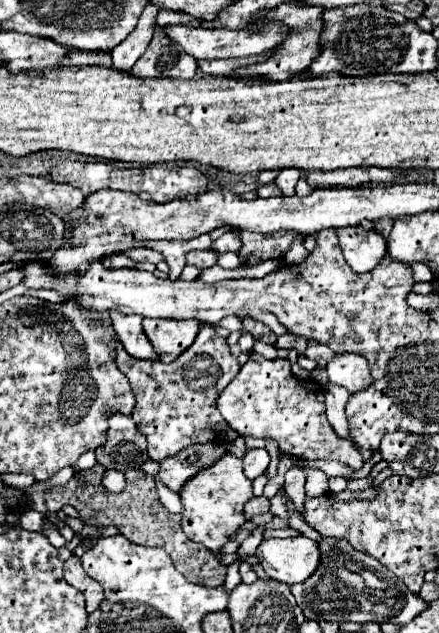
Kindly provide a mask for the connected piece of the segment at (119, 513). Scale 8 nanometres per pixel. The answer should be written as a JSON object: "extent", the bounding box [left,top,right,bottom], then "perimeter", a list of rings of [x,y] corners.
{"extent":[44,463,226,587],"perimeter":[[[96,463],[88,471],[76,471],[74,477],[66,485],[48,489],[44,495],[48,511],[58,513],[66,505],[70,505],[78,511],[84,525],[92,525],[92,527],[114,525],[114,527],[118,527],[120,535],[124,535],[128,541],[132,541],[136,545],[156,545],[156,547],[166,549],[170,553],[174,565],[180,569],[180,573],[184,573],[184,577],[190,583],[206,585],[206,587],[224,585],[226,565],[222,565],[214,555],[210,555],[208,549],[202,549],[202,545],[194,545],[194,541],[190,541],[182,533],[182,527],[180,527],[182,517],[172,515],[164,509],[164,505],[158,499],[154,477],[142,473],[140,469],[130,469],[130,471],[126,471],[126,489],[120,495],[116,495],[102,487],[102,483],[100,483],[102,473],[104,473],[104,467],[100,463]]]}

